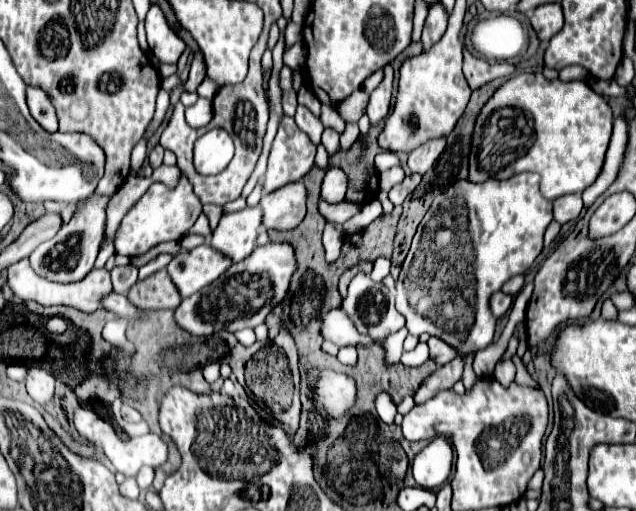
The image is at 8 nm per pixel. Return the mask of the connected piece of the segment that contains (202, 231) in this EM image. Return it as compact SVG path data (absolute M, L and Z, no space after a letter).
M200 215L198 217L198 221L194 223L194 227L190 229L190 233L196 233L196 235L202 235L202 237L206 237L206 241L212 237L212 229L210 229L210 225L208 225L208 219L204 217L204 215Z

